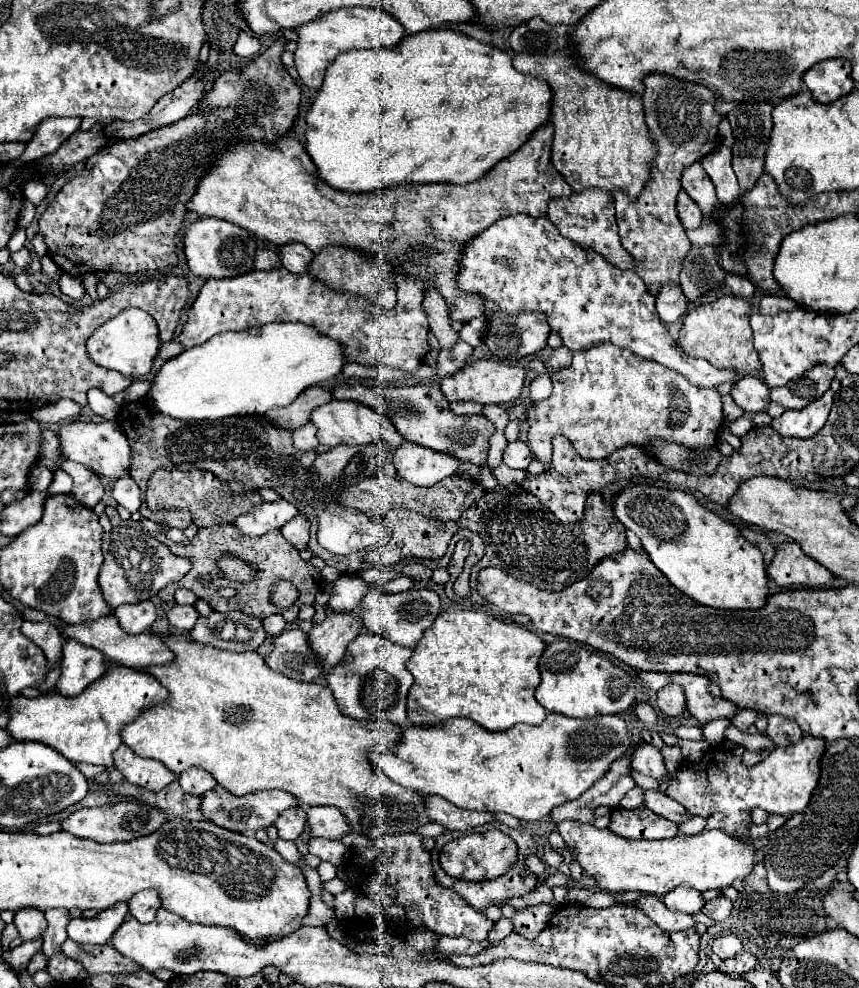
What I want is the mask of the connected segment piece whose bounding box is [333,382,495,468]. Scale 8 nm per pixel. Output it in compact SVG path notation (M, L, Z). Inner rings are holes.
M341 384L333 388L335 400L355 400L371 406L381 416L389 418L397 432L413 444L431 448L435 452L445 452L461 462L471 462L479 468L487 462L489 438L495 432L495 426L485 416L457 416L451 412L447 398L443 396L439 384L419 384L407 388L369 388L363 384Z

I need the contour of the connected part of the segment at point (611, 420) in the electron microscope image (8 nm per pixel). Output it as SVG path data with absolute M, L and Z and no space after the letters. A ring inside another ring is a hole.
M597 344L587 350L577 350L573 352L571 364L553 372L551 380L551 396L543 402L529 404L525 410L529 424L529 448L535 452L535 458L545 464L545 470L552 466L552 439L557 434L567 436L581 458L607 458L617 448L641 444L647 438L663 438L687 448L715 446L719 440L719 430L723 424L721 394L713 388L693 386L683 374L677 374L675 370L669 370L653 360L637 358L637 354L627 348Z

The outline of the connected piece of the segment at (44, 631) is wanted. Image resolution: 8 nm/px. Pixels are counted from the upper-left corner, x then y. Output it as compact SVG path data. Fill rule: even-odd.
M23 620L23 626L21 626L21 632L31 638L45 654L47 658L47 668L53 670L59 662L61 662L61 646L63 646L63 638L59 636L57 628L53 624L47 624L47 622L27 622Z

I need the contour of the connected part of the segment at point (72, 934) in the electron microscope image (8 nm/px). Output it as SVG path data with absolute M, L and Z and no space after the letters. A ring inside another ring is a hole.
M117 902L95 918L73 918L67 926L69 938L79 944L107 944L127 916L127 902Z

